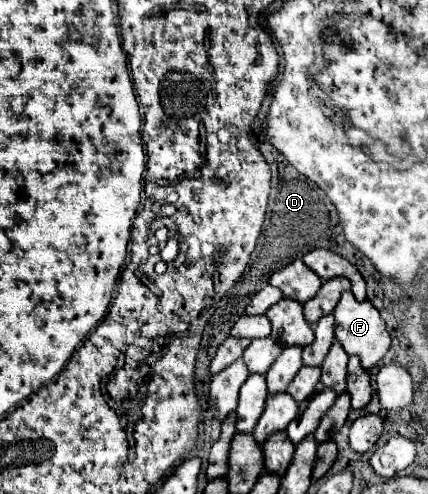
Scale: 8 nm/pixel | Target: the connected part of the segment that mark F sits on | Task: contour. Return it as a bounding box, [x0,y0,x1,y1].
[334,291,390,369]

